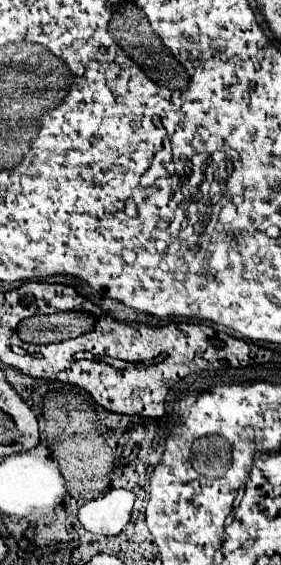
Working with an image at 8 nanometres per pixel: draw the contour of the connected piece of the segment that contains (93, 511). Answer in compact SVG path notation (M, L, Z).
M110 489L104 497L92 499L80 507L78 519L86 531L96 535L118 535L130 521L136 495L128 489Z

